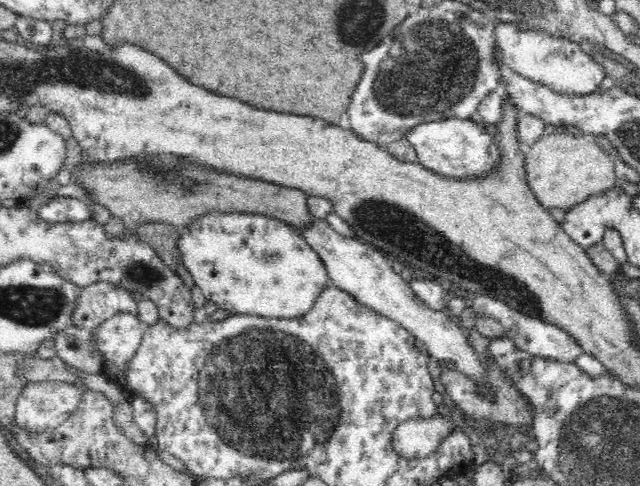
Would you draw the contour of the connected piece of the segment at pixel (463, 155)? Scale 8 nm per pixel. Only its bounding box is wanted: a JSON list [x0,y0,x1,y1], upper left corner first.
[407,118,501,179]

